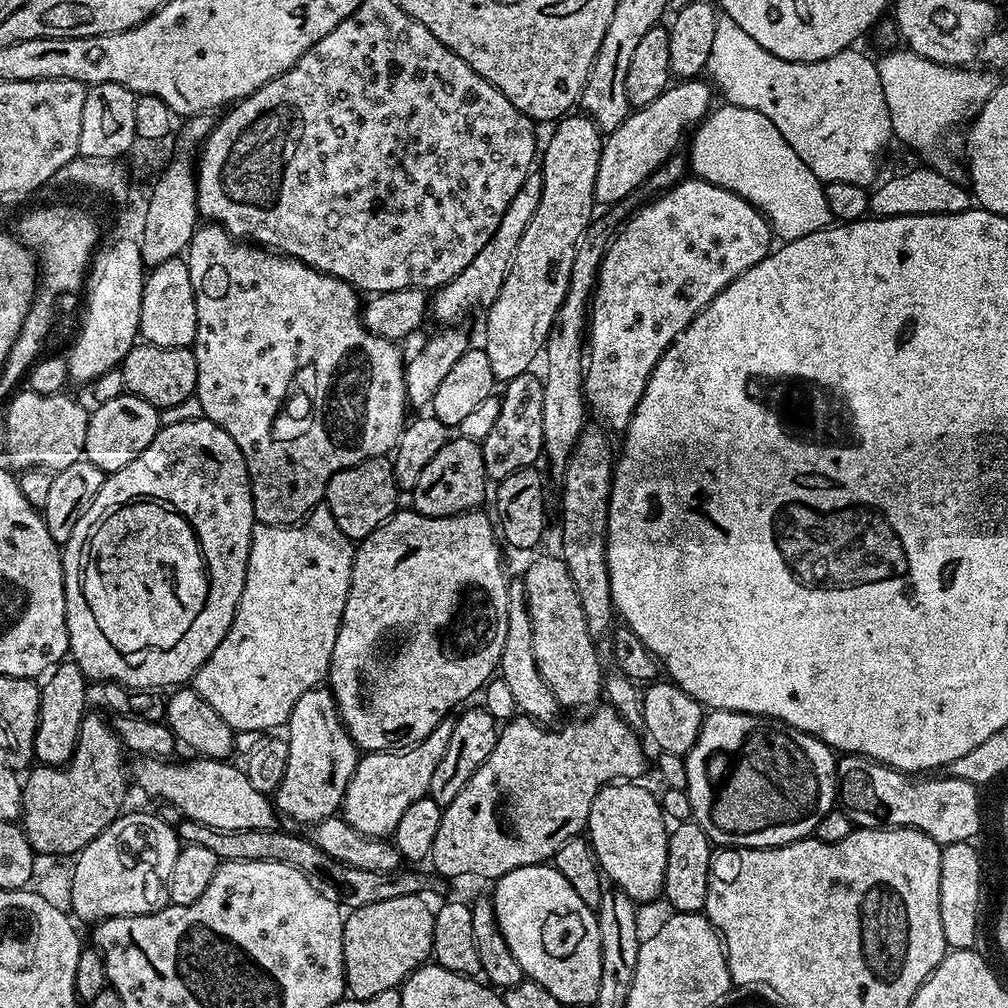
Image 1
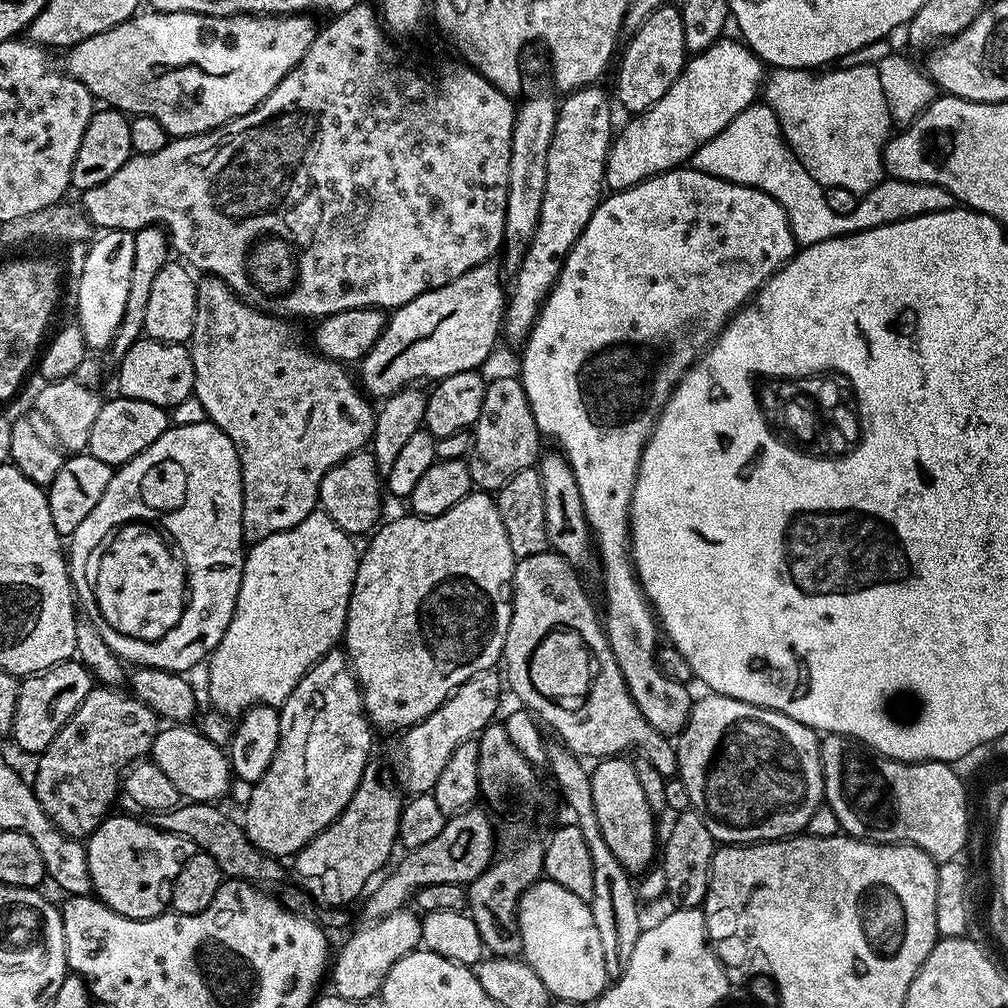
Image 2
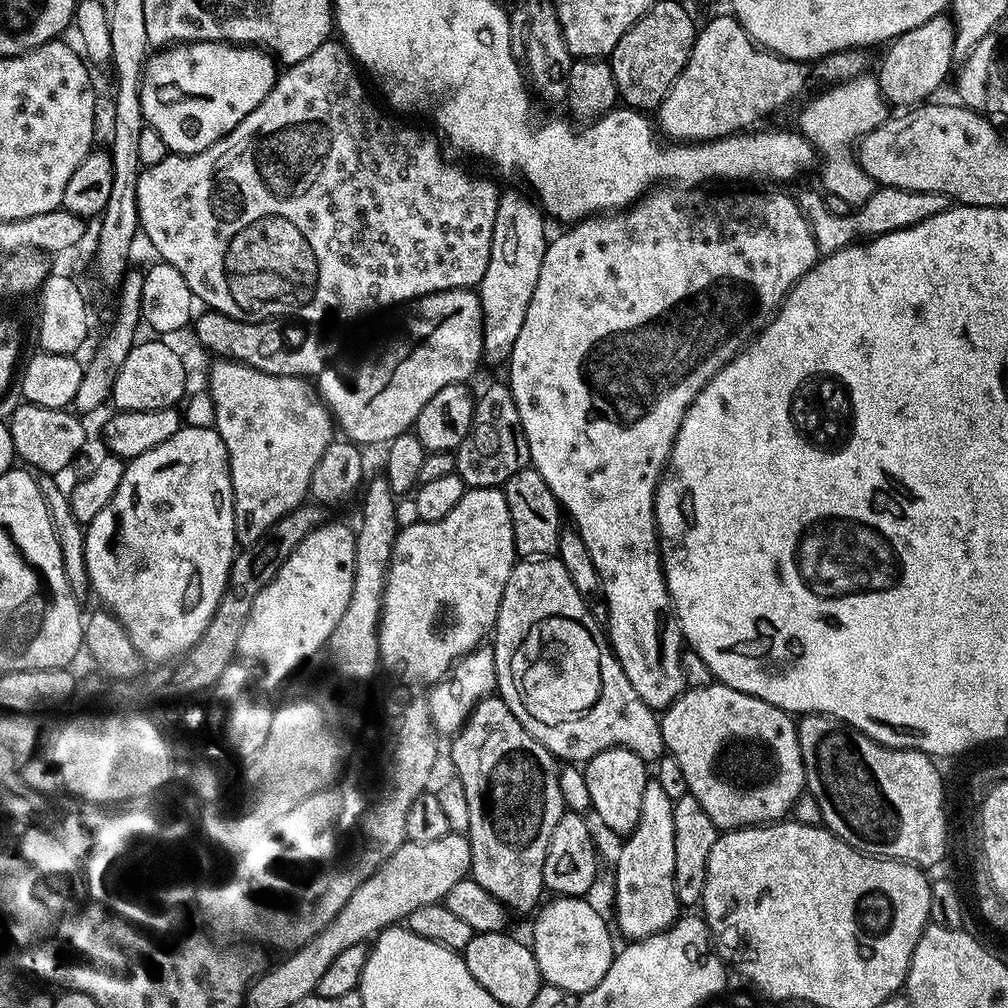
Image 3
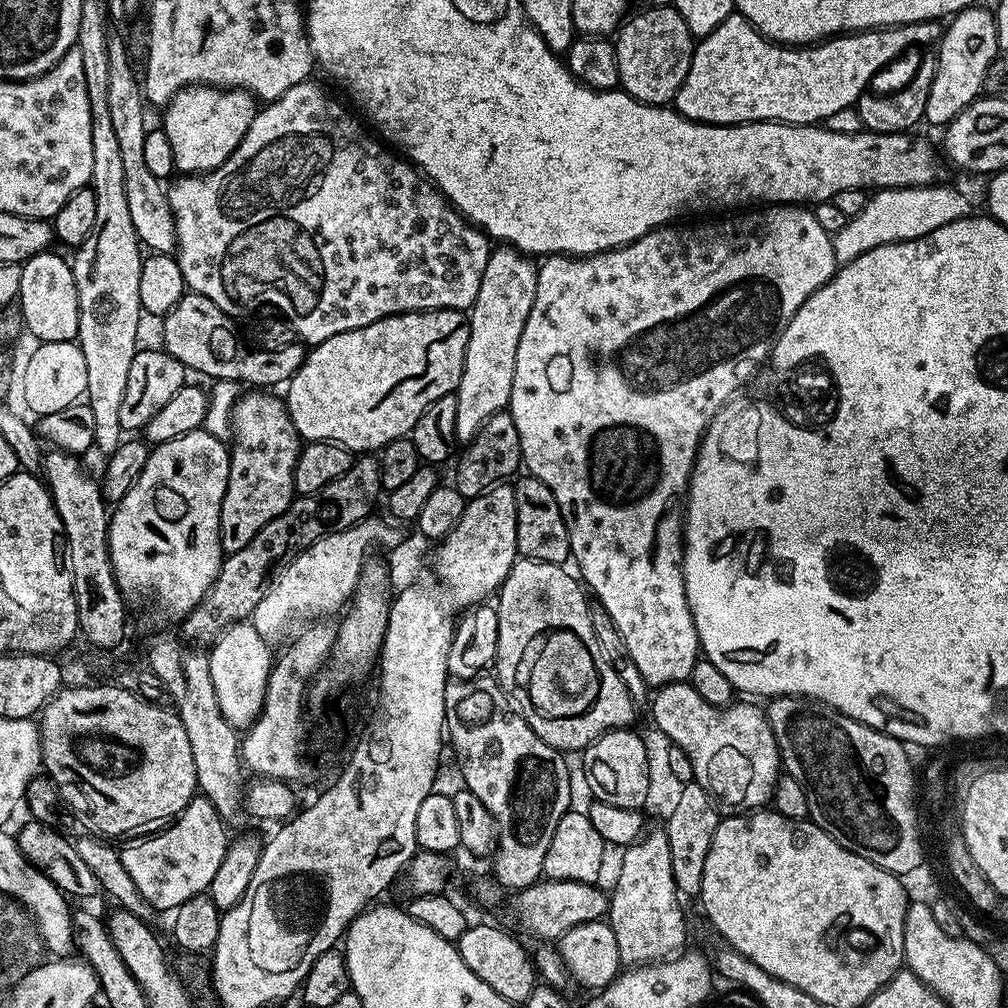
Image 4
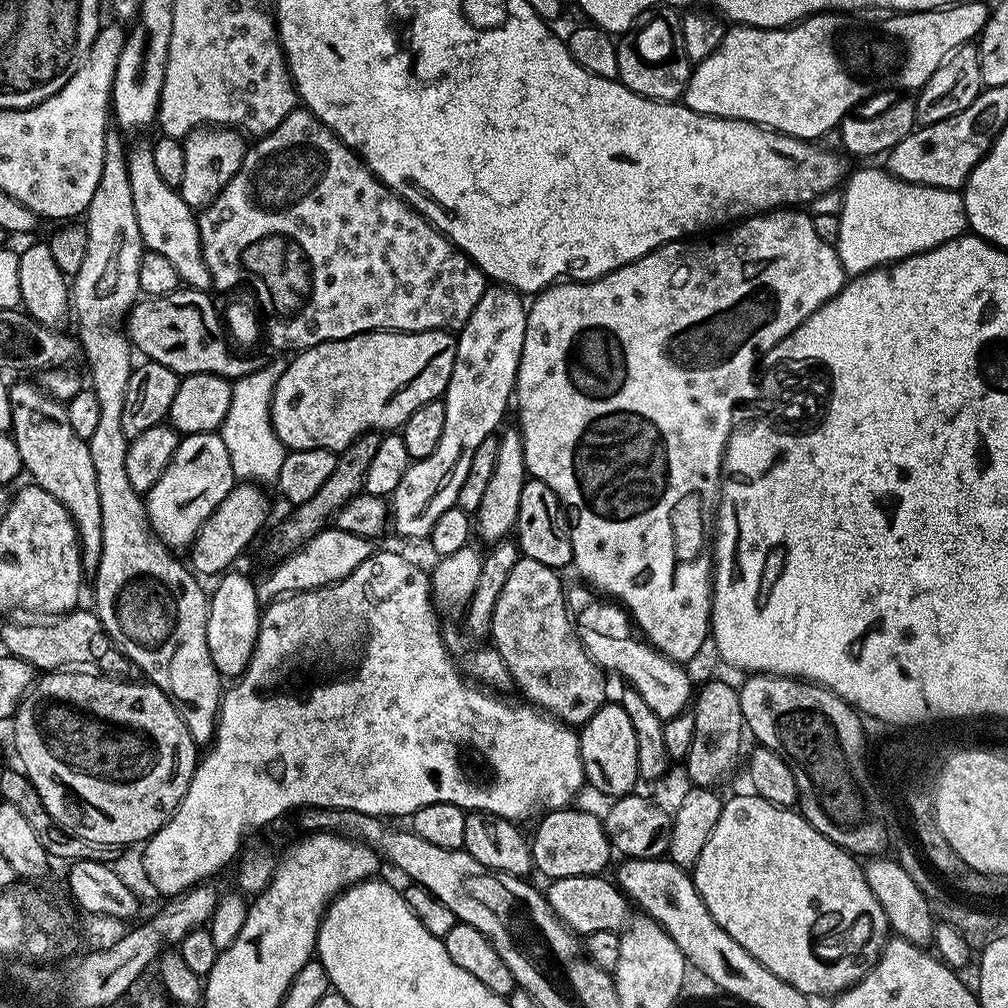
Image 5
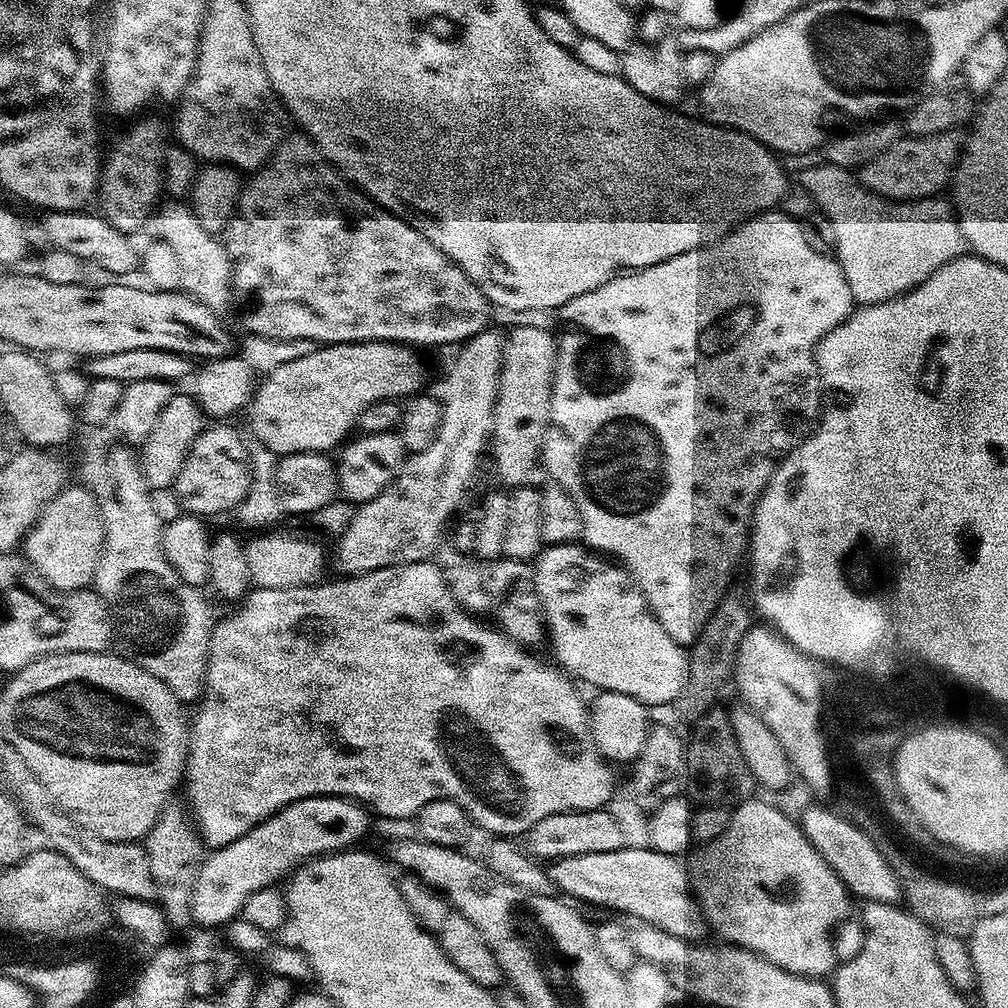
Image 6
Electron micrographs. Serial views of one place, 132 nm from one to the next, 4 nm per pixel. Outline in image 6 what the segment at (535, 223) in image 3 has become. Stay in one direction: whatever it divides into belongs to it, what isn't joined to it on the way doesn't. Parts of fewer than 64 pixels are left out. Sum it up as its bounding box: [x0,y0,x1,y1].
[335,326,505,576]

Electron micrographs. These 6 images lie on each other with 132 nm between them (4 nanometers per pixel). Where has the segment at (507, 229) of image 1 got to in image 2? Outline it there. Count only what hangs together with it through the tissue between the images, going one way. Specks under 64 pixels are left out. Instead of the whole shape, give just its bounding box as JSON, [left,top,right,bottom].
[358,259,506,398]

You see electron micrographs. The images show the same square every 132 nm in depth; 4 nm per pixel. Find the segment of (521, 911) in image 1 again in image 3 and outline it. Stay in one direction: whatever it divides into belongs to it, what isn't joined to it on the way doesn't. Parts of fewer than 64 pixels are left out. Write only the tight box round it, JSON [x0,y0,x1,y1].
[530,896,614,994]

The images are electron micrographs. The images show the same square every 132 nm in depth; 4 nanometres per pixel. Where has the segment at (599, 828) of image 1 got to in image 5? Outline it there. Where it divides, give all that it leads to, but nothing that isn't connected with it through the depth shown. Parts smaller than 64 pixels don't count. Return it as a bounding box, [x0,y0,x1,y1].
[578,702,640,798]

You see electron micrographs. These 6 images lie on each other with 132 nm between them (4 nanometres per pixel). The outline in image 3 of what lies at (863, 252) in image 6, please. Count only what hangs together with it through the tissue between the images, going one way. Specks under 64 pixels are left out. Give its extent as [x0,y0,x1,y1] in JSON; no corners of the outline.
[798,187,950,254]

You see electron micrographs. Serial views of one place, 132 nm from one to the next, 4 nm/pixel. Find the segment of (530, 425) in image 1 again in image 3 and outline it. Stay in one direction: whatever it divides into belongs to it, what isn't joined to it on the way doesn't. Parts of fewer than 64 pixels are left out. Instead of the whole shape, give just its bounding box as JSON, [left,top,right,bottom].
[454,383,530,488]

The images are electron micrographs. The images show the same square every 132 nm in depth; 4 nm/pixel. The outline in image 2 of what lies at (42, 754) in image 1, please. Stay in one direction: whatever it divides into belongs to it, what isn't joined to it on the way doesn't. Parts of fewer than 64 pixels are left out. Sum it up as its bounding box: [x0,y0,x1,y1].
[11,659,94,754]

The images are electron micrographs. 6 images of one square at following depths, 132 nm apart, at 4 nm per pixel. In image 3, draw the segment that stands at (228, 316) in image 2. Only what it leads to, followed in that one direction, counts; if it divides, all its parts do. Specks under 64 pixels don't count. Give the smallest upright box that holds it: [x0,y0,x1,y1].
[206,358,334,546]

